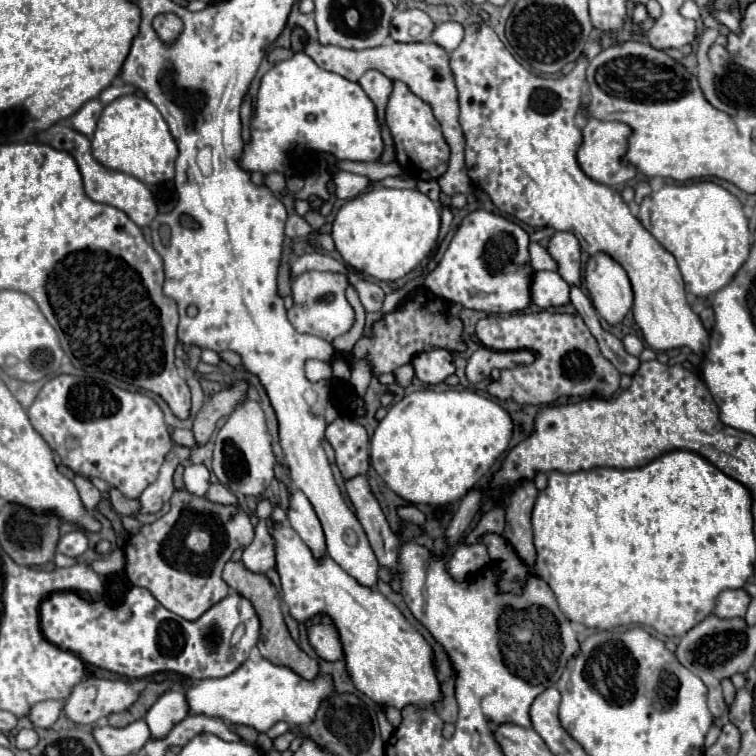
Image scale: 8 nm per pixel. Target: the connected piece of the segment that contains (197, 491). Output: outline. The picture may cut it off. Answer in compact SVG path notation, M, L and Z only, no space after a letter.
M189 464L189 466L185 466L183 480L185 480L185 488L193 496L205 496L207 488L209 488L209 470L205 466Z

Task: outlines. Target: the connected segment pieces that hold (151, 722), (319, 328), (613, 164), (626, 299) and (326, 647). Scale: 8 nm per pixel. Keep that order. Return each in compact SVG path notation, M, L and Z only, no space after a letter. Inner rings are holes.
M165 692L147 712L145 722L151 730L151 738L165 738L171 728L187 716L187 700L183 692Z
M305 272L305 274L301 274L293 282L295 304L287 312L289 322L295 326L295 330L299 330L303 334L313 334L313 336L319 336L327 342L333 342L337 336L349 332L349 328L355 322L355 312L345 298L347 286L349 286L347 274L339 274L339 272ZM327 292L333 292L335 298L331 302L321 302L319 298Z
M589 118L589 122L583 128L583 142L577 150L577 162L581 166L581 170L595 182L601 182L605 186L617 186L623 182L629 182L631 178L635 178L637 170L633 166L621 164L623 154L627 152L627 138L631 134L631 128L627 124L621 122L603 122L603 120L595 120Z
M605 252L593 254L585 264L585 288L601 318L617 324L633 306L627 272Z
M317 616L311 622L307 622L307 634L309 634L309 642L315 648L315 652L319 654L319 658L329 660L329 662L343 658L337 630L327 616Z

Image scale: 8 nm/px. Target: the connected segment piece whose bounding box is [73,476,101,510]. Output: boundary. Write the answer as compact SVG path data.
M75 476L73 482L75 482L77 490L79 490L79 496L81 496L85 508L87 508L87 510L93 510L93 508L97 506L97 502L101 500L101 492L99 492L99 490L91 484L91 480L85 478L85 476Z

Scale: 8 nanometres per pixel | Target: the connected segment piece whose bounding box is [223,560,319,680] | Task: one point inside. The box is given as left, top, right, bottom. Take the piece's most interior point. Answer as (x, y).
(276, 645)

